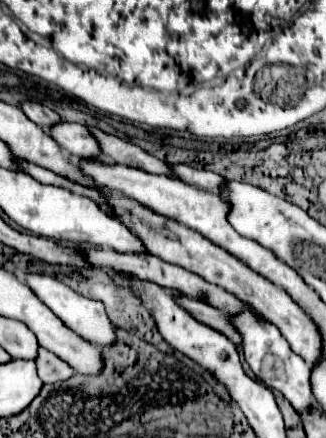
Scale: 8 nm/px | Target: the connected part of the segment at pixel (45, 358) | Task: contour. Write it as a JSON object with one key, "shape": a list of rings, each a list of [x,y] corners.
{"shape":[[[47,349],[39,351],[37,371],[39,371],[43,383],[61,383],[61,381],[71,379],[73,373],[75,373],[65,361],[61,361],[57,355],[53,355]]]}

